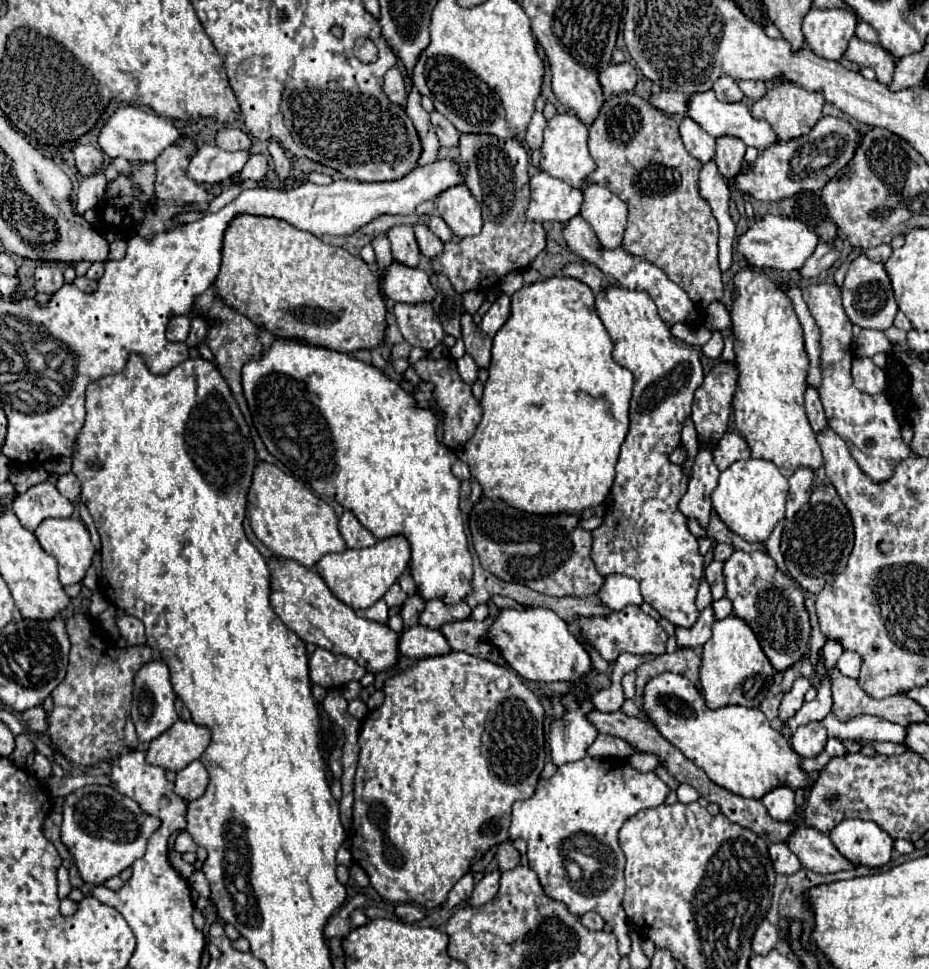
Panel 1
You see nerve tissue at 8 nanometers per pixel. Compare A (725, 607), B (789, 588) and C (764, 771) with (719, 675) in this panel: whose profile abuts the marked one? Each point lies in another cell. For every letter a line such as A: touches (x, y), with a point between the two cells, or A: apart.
A: touches (723, 618)
B: touches (757, 639)
C: touches (724, 706)

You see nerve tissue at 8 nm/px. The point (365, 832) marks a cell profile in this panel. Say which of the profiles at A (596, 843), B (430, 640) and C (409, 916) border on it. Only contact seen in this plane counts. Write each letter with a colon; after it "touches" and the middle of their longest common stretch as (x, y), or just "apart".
A: touches (514, 803)
B: touches (433, 656)
C: touches (410, 902)

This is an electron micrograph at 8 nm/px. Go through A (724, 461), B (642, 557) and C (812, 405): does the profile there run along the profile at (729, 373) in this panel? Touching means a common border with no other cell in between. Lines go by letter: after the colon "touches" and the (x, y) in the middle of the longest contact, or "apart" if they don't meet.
A: touches (720, 439)
B: touches (694, 393)
C: apart

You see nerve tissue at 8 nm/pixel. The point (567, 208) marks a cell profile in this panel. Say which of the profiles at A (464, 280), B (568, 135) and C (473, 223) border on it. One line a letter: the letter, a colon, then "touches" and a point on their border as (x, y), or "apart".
A: touches (528, 205)
B: touches (561, 179)
C: apart

